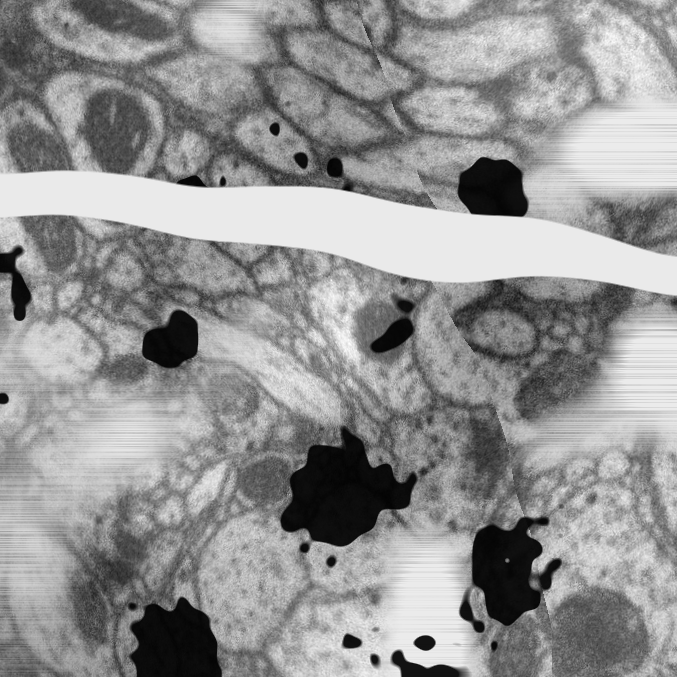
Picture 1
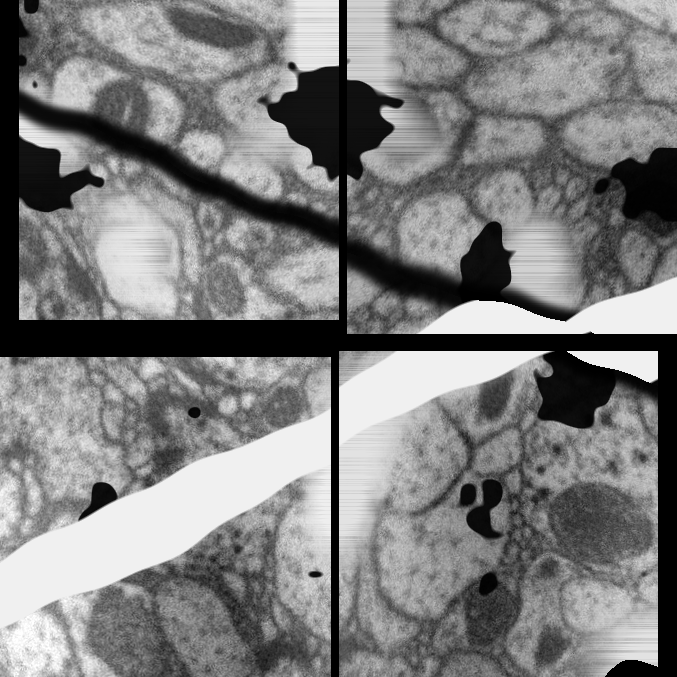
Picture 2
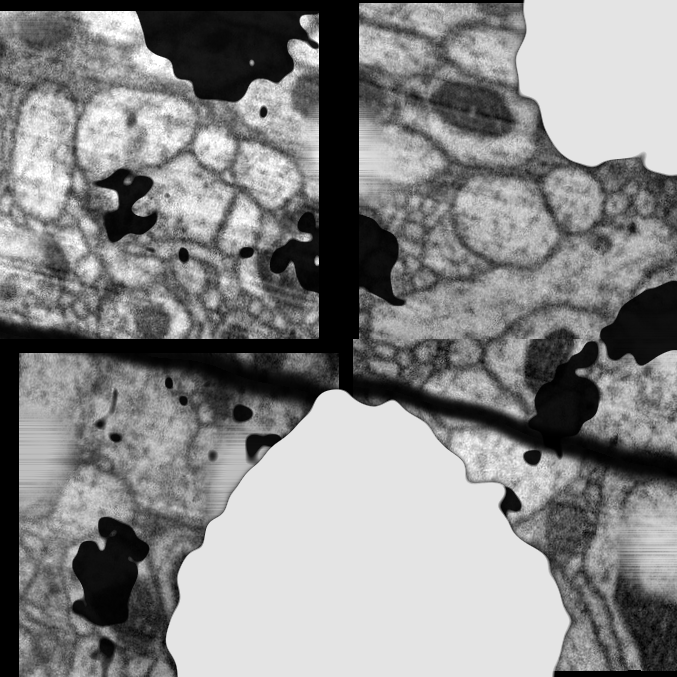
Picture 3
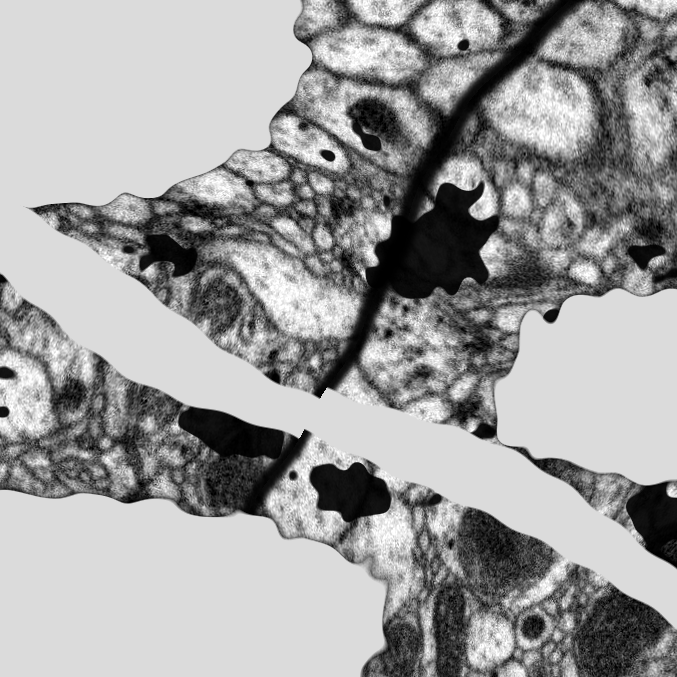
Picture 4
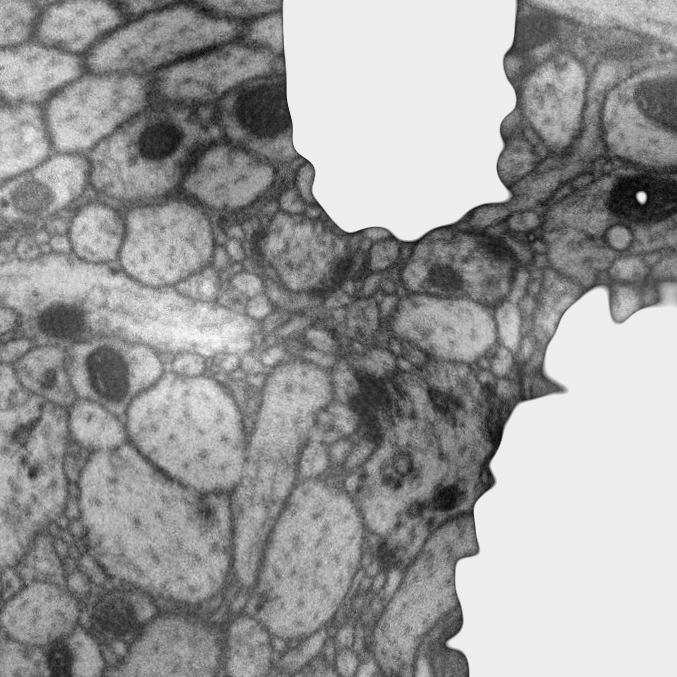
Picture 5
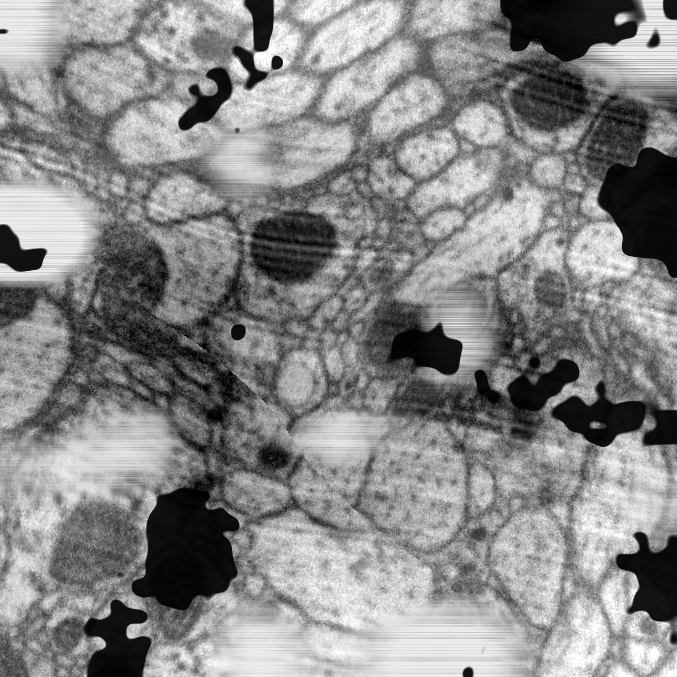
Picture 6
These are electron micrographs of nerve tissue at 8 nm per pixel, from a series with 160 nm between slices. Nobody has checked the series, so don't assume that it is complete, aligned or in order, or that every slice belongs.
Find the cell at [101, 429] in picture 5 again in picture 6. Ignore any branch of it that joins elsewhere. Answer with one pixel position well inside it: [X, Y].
[263, 496]

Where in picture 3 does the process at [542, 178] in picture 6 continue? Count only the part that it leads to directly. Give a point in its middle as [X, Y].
[194, 276]

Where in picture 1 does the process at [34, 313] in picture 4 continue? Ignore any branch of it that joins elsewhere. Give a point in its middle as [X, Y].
[132, 373]

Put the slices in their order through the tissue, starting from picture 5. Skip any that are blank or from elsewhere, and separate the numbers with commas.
5, 3, 2, 4, 1, 6

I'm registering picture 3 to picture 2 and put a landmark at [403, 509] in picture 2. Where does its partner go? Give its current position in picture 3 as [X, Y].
[464, 432]

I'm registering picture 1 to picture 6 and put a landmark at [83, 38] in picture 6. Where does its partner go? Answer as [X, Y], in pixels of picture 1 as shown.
[631, 92]

